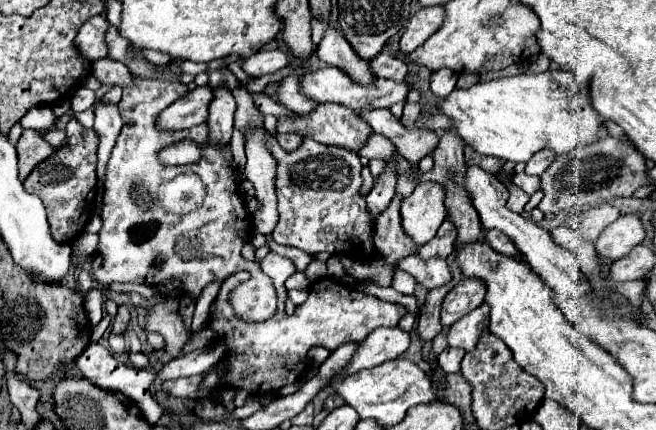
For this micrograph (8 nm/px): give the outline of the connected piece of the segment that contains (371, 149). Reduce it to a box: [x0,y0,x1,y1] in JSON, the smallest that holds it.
[360,133,394,159]

